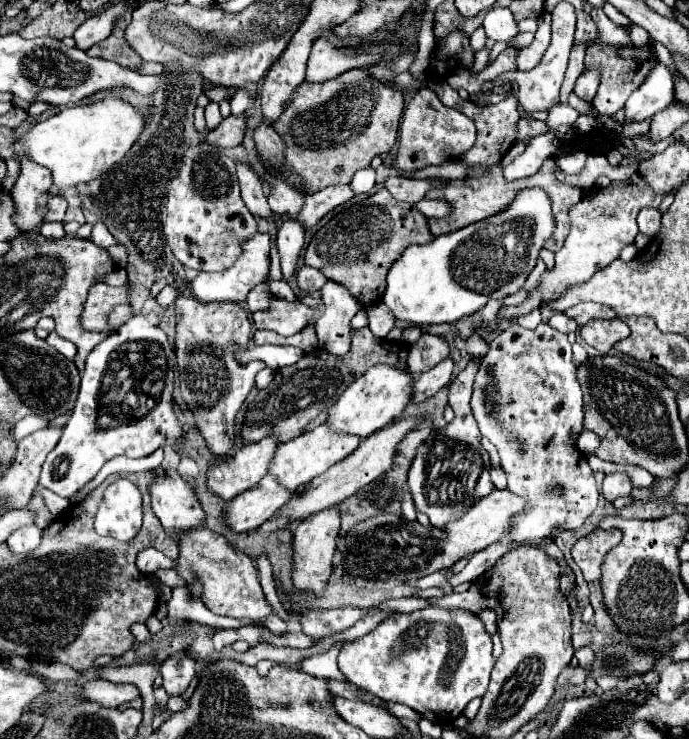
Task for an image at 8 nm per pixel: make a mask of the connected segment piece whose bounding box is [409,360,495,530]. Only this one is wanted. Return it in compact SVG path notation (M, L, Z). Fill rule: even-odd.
M475 360L469 362L469 366L463 372L459 372L459 376L451 382L449 405L446 406L443 417L449 423L454 418L455 412L455 420L447 424L437 438L421 444L409 468L409 492L413 494L413 502L417 510L427 514L431 524L439 530L445 528L449 522L459 520L477 500L489 496L495 490L489 478L489 454L483 450L485 449L483 442L489 440L485 437L481 439L481 432L477 428L469 404L477 368L479 362Z

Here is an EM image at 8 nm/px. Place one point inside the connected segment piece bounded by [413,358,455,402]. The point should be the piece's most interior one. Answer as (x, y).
(427, 384)

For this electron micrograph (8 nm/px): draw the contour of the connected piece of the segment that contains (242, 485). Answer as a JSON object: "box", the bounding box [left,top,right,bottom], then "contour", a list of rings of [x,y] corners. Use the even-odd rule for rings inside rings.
{"box":[207,436,279,500],"contour":[[[267,436],[261,442],[239,448],[225,460],[213,462],[207,472],[209,490],[225,500],[233,500],[239,492],[253,488],[269,472],[279,444],[277,436]]]}

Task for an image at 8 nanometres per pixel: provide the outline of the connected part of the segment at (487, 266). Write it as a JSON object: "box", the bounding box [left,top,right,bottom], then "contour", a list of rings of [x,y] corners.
{"box":[383,190,553,326],"contour":[[[523,190],[515,196],[513,204],[503,214],[497,214],[489,220],[481,220],[477,224],[469,224],[453,234],[437,236],[425,246],[409,246],[389,270],[383,302],[397,320],[405,320],[409,324],[429,326],[441,322],[457,322],[463,316],[477,312],[493,298],[501,300],[505,296],[519,292],[527,276],[535,268],[539,250],[543,248],[545,240],[551,234],[553,234],[553,216],[551,216],[549,196],[541,190]]]}

